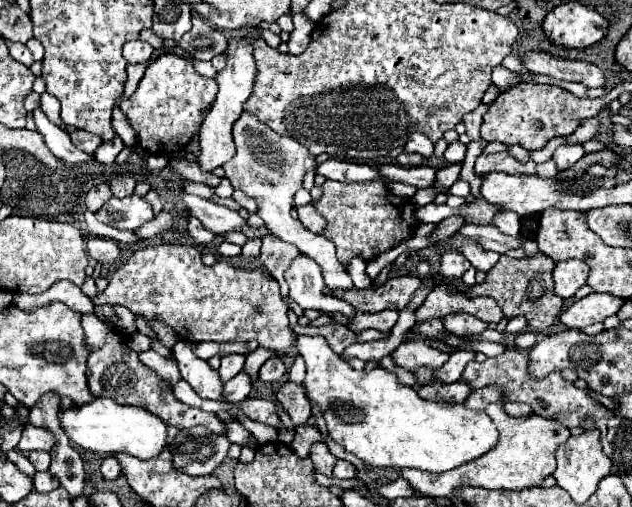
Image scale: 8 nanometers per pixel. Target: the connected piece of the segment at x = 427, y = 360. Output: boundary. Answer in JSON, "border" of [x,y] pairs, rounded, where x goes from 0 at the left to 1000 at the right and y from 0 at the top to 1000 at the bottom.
{"border":[[[638,675],[622,698],[625,718],[638,722],[641,730],[657,730],[660,722],[679,722],[679,726],[695,726],[710,710],[710,698],[688,690],[669,675]]]}

